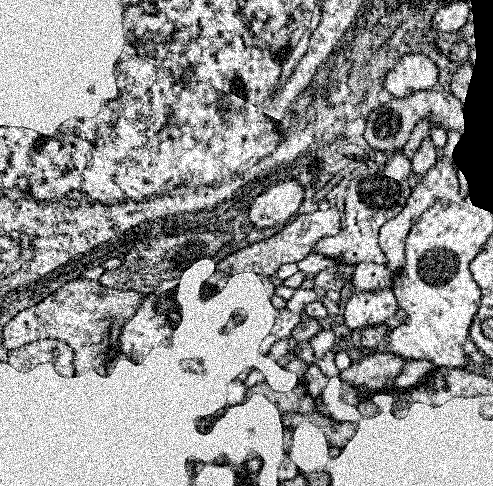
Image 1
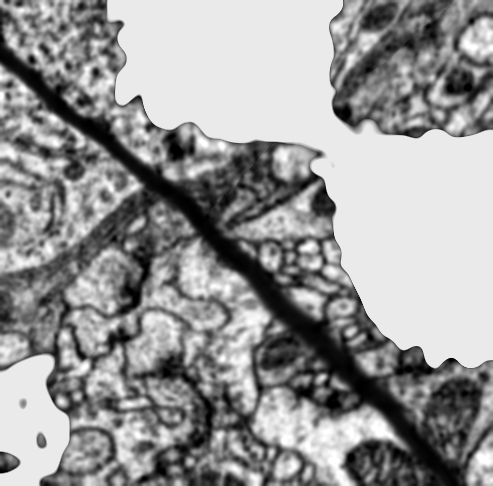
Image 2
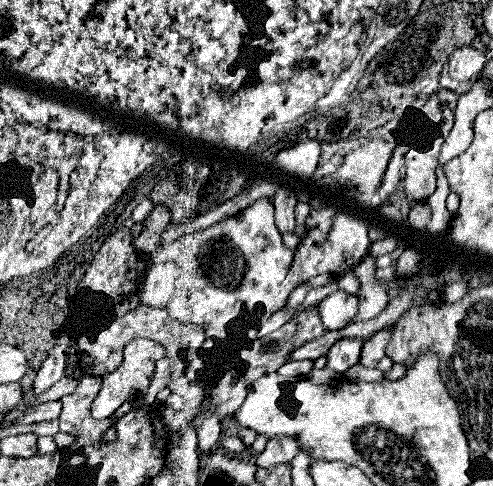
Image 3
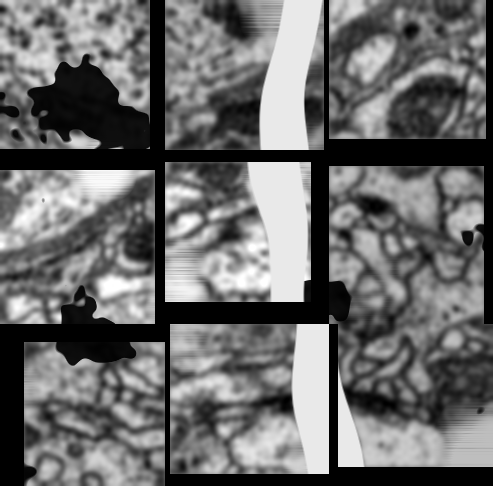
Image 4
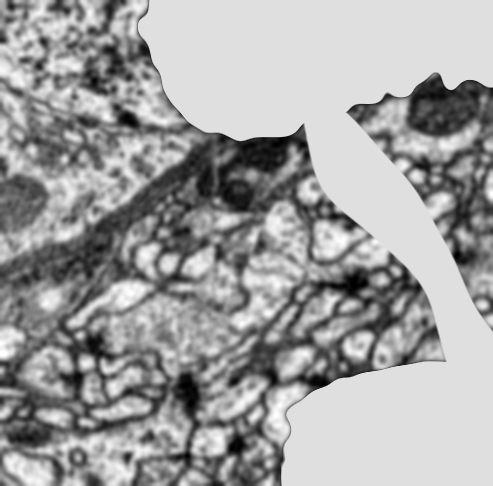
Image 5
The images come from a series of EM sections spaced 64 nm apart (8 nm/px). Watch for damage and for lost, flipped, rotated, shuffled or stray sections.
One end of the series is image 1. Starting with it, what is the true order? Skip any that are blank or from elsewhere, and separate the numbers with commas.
1, 2, 3, 5, 4

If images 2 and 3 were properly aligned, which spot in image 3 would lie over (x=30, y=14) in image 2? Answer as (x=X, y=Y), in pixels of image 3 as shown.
(x=40, y=19)

